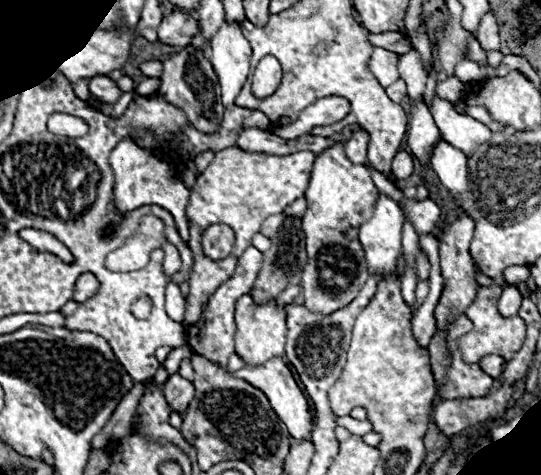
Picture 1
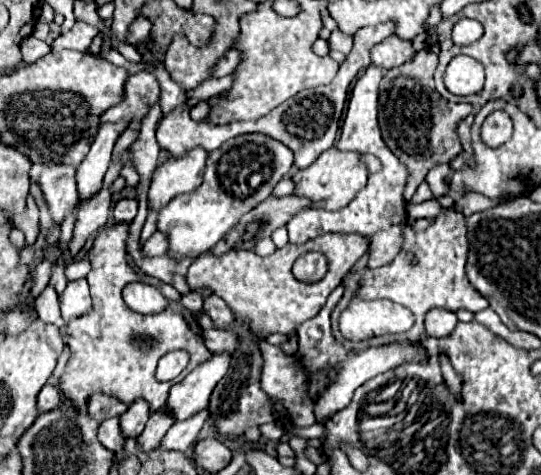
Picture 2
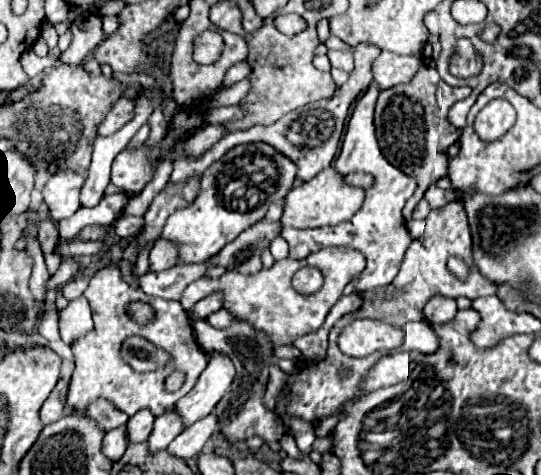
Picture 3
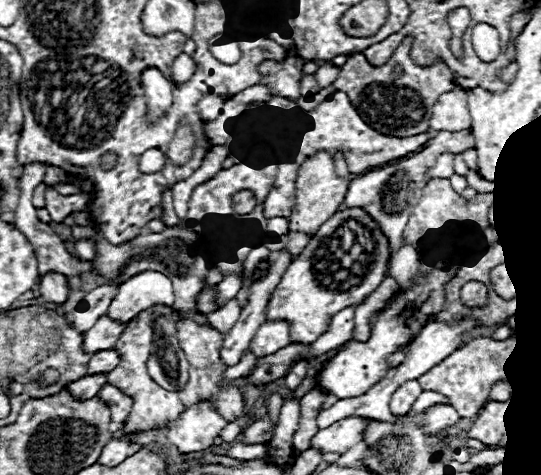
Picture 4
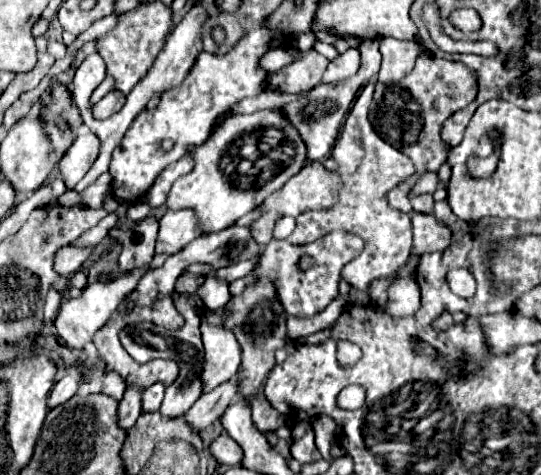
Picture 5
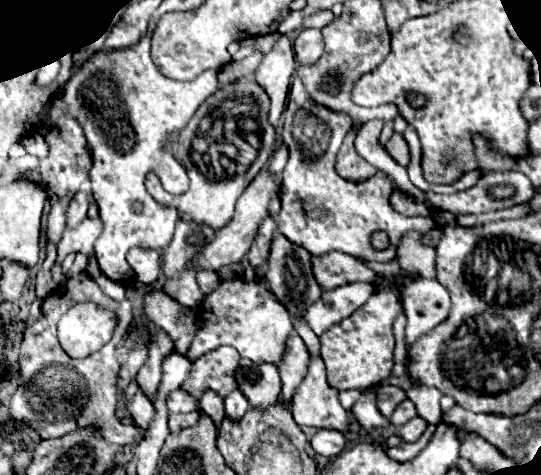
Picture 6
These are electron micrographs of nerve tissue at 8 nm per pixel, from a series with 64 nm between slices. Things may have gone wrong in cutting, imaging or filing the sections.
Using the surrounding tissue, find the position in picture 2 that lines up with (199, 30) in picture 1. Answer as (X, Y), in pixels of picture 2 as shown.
(191, 442)

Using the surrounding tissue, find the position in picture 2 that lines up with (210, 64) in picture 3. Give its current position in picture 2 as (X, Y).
(211, 49)

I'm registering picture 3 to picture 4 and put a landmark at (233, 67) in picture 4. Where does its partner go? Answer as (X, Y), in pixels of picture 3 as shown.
(442, 259)

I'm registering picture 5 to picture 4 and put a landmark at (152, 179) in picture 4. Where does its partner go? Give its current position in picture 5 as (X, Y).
(329, 355)

